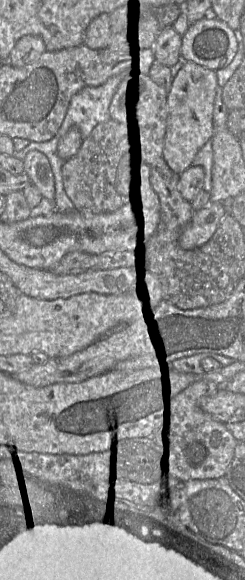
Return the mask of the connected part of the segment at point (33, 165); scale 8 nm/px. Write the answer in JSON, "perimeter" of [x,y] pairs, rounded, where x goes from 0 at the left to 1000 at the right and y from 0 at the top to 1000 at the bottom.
{"perimeter":[[[155,259],[118,260],[90,274],[98,298],[163,329],[171,340],[220,347],[220,302],[196,272]]]}

